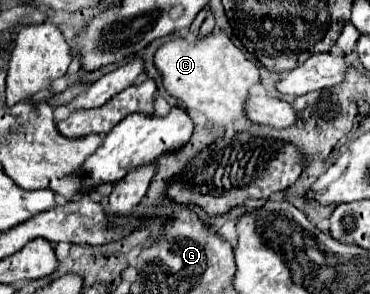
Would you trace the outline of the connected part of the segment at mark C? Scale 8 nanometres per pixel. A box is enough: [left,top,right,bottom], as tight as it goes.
[154,30,260,132]

